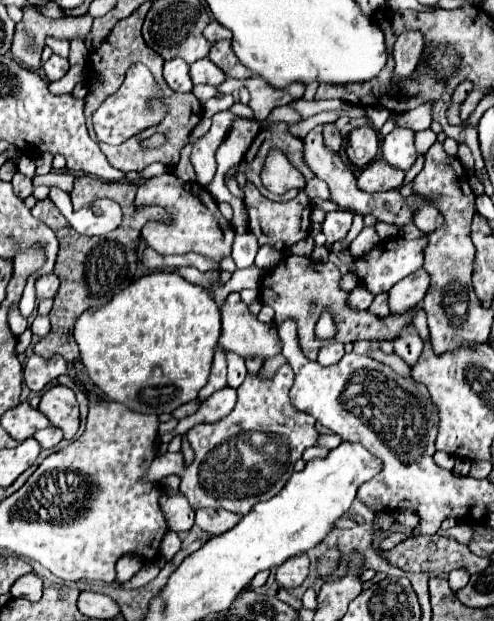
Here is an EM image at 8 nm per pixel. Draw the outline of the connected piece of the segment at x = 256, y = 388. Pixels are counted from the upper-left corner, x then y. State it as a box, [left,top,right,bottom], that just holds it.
[147,364,319,516]

